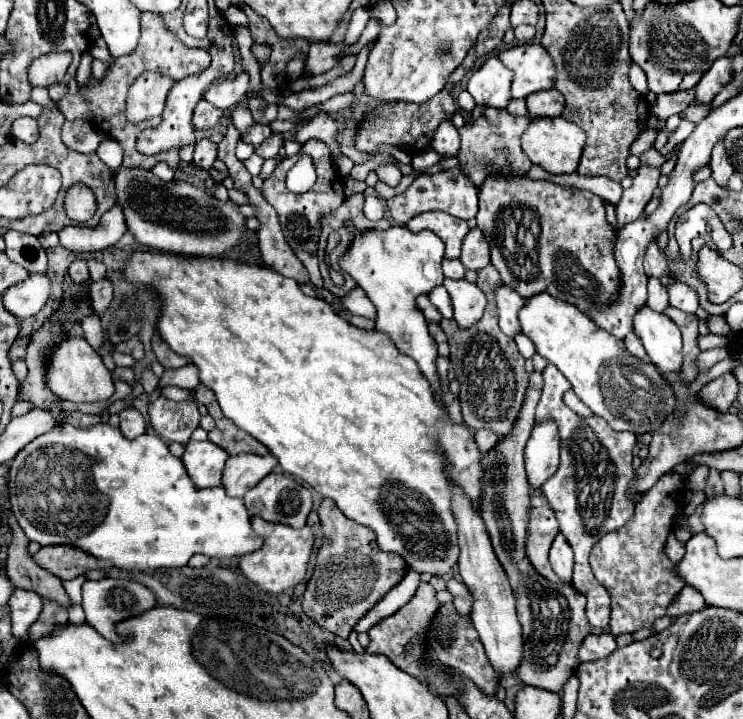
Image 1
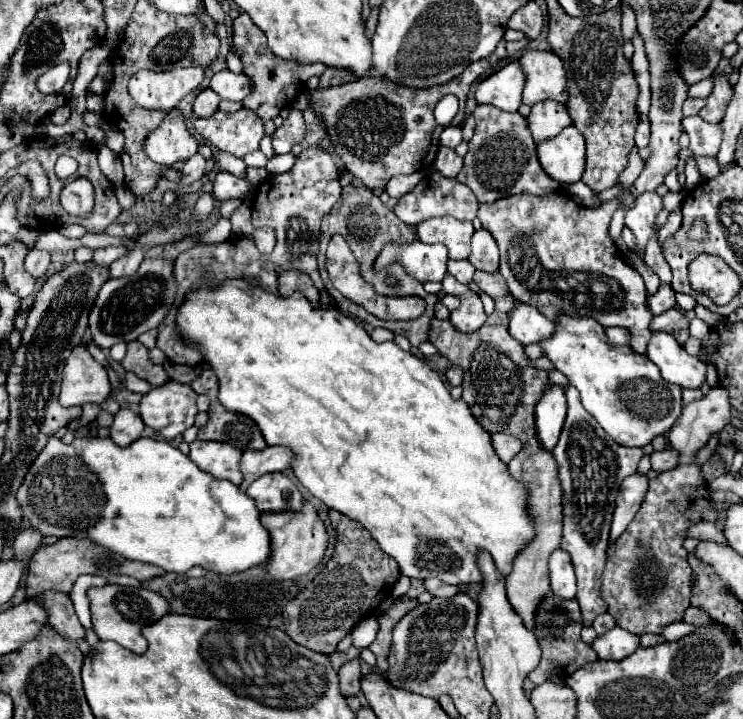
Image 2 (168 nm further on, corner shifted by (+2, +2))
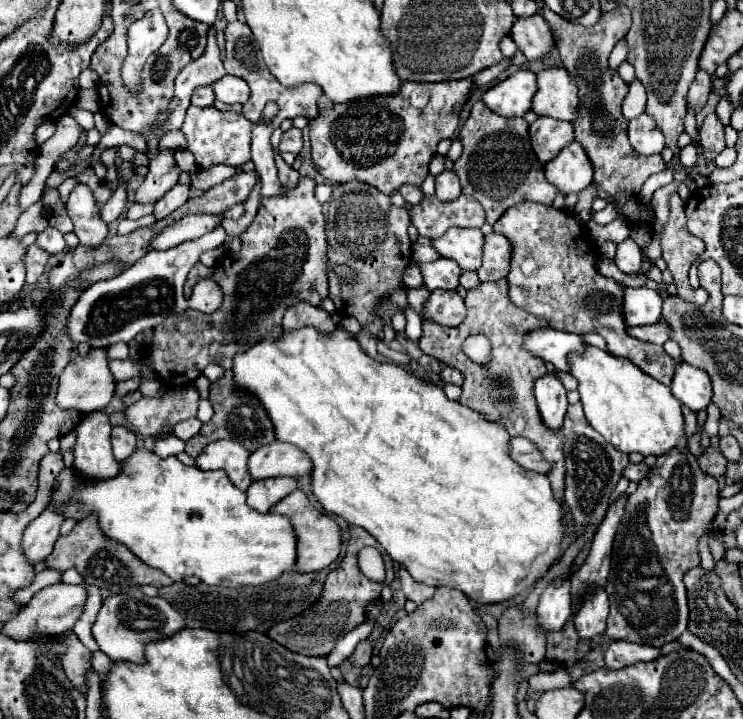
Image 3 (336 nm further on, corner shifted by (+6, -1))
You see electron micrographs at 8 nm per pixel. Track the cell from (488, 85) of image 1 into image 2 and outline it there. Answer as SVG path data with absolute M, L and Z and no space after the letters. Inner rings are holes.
M511 61L477 85L475 99L477 103L487 103L503 111L517 111L521 105L523 87L525 73L517 61Z

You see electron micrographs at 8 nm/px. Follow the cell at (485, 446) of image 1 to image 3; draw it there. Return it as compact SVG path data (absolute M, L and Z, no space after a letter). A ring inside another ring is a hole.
M511 438L509 440L509 454L511 458L521 464L527 470L535 470L539 474L545 474L549 470L549 464L543 460L541 452L527 440L527 438Z

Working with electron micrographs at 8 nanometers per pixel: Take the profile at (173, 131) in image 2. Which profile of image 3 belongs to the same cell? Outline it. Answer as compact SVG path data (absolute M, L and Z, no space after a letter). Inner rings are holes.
M159 150L149 164L149 174L145 182L139 186L135 200L137 202L157 202L169 188L173 188L179 180L181 168L175 162L175 150Z

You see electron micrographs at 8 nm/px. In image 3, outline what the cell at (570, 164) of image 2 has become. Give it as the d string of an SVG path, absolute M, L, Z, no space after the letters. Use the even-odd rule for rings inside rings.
M571 142L551 162L547 162L545 178L563 194L581 192L587 188L593 180L593 168L581 144Z

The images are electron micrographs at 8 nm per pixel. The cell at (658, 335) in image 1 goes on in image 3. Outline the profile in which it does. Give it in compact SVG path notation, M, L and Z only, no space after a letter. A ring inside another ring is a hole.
M679 360L675 364L671 392L681 404L689 406L695 412L705 410L707 404L711 402L711 396L713 396L707 372L695 368L683 360Z

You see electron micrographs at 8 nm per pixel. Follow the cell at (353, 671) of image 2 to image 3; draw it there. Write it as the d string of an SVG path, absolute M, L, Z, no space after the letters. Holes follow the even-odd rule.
M365 640L365 642L361 642L361 644L355 648L355 652L351 654L349 662L351 662L353 666L357 666L357 668L367 666L369 660L371 660L371 654L373 654L373 644L371 644L369 640Z

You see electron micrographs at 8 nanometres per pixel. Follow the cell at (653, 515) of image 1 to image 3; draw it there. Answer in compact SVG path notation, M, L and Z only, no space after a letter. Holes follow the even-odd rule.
M669 450L667 454L659 456L655 466L651 468L651 472L647 474L647 478L643 478L637 486L637 490L629 496L627 500L627 506L625 506L625 514L623 514L623 520L621 520L621 526L617 530L617 536L615 536L615 542L613 542L613 560L611 560L611 572L609 572L609 578L607 578L607 586L605 586L605 592L609 594L609 600L611 600L611 612L609 612L609 618L607 618L607 628L603 634L597 634L595 638L589 640L589 646L599 646L603 636L611 638L611 640L629 640L629 642L637 642L637 644L651 644L651 646L663 646L665 642L673 642L677 636L681 636L685 630L687 630L687 618L689 618L689 606L687 606L687 590L683 586L683 576L687 570L695 568L699 564L699 552L697 552L697 542L699 538L707 532L709 524L713 524L713 518L717 514L717 504L719 504L719 488L717 488L717 480L713 476L707 476L699 464L697 464L697 458L689 452L689 450Z

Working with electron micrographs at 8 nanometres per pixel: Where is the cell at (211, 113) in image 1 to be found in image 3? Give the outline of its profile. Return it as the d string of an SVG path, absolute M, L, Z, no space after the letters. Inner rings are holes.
M211 86L197 88L195 94L191 96L191 104L195 104L195 106L211 106L213 100L215 100L215 94L213 94Z

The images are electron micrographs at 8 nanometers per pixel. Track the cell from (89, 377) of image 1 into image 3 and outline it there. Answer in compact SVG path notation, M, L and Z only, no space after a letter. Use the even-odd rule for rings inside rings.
M91 348L87 356L77 356L73 362L67 364L59 378L59 390L57 390L57 404L63 410L79 410L83 414L93 410L103 410L115 392L115 378L111 376L107 368L107 356L105 348Z

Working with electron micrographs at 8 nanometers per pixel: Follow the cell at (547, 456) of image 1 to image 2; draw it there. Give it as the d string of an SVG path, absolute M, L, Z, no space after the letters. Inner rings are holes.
M551 387L535 407L535 427L543 449L553 451L567 415L567 401L563 387Z

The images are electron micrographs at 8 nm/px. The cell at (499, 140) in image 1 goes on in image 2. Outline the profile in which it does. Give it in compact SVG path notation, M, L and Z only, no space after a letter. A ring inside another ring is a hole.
M477 105L473 117L477 127L473 139L469 141L469 151L457 181L465 183L477 195L479 203L495 203L503 197L521 193L549 195L559 191L559 183L543 171L537 159L537 143L529 133L525 117L519 113L499 111L491 105Z

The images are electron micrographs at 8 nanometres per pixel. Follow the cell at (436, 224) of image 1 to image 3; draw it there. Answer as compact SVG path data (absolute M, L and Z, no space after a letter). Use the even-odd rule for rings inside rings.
M451 228L447 234L431 240L431 246L441 256L455 260L463 270L477 270L481 266L483 234L477 228Z

